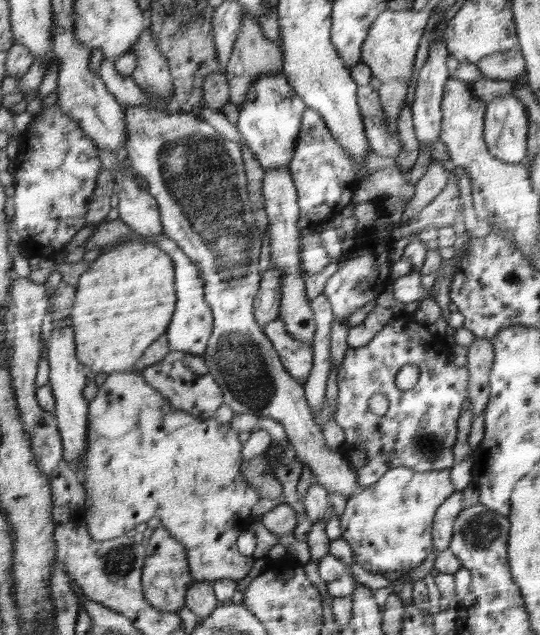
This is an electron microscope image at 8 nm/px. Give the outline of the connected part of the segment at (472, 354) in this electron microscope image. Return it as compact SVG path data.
M476 337L468 347L466 363L469 374L467 401L471 403L473 421L481 416L488 405L490 397L489 378L493 362L492 340Z

